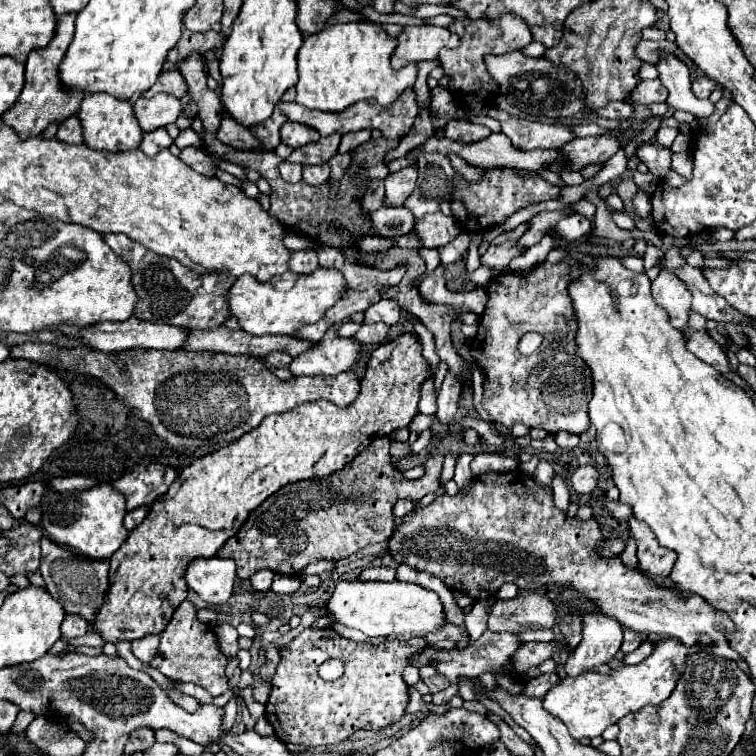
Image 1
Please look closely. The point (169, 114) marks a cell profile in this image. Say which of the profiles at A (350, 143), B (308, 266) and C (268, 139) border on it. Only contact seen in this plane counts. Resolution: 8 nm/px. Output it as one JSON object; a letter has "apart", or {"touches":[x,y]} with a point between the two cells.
{"A":"apart","B":"apart","C":"apart"}

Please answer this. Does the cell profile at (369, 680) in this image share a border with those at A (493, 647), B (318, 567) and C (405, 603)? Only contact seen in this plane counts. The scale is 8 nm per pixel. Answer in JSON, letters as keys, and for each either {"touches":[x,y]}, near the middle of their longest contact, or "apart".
{"A":{"touches":[414,654]},"B":"apart","C":{"touches":[409,636]}}

